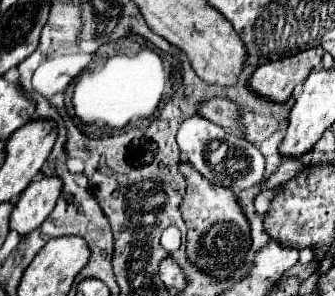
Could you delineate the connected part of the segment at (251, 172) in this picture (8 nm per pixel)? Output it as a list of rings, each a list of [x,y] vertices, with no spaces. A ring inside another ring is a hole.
[[[193,116],[181,124],[177,132],[177,144],[181,148],[183,158],[187,158],[191,166],[211,184],[219,184],[221,188],[231,188],[233,192],[241,192],[255,184],[263,184],[265,180],[263,154],[251,142],[241,138],[237,132],[215,126],[203,116]]]

